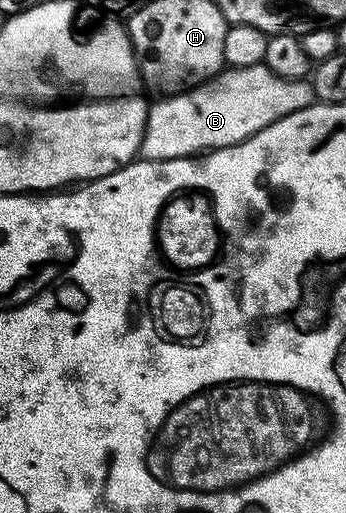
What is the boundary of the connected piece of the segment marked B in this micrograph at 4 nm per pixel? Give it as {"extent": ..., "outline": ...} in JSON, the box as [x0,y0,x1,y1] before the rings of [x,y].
{"extent":[140,64,314,162],"outline":[[[264,64],[238,70],[229,68],[202,86],[195,86],[184,94],[162,97],[157,103],[152,103],[140,153],[146,159],[162,162],[234,146],[283,116],[302,110],[314,98],[313,87],[308,81],[288,82],[286,78],[272,74]]]}

